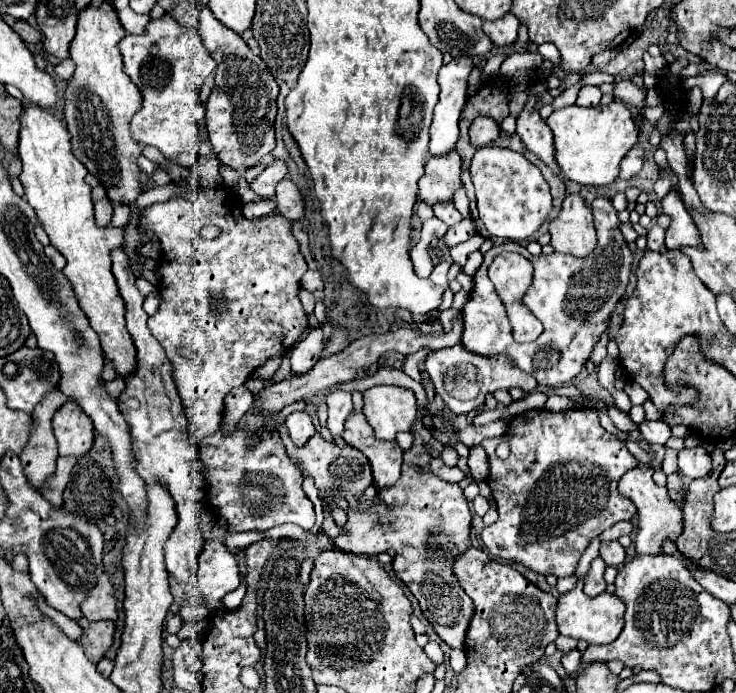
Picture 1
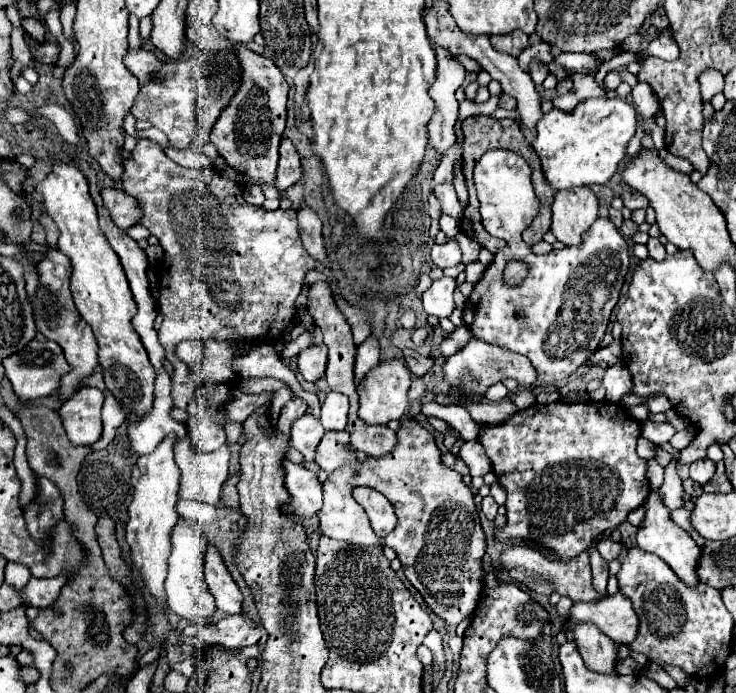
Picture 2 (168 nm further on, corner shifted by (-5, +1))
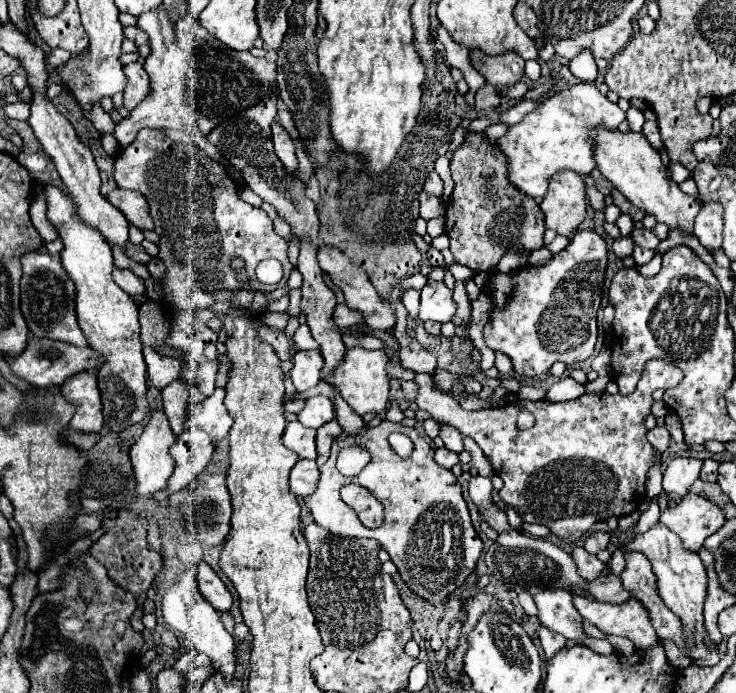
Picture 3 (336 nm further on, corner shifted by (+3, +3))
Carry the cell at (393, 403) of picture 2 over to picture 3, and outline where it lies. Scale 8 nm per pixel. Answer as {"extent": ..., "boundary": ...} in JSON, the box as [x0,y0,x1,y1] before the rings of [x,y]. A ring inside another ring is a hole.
{"extent":[332,348,390,416],"boundary":[[[352,348],[346,350],[344,356],[344,364],[340,364],[340,368],[336,368],[336,372],[332,374],[332,384],[336,384],[336,388],[340,388],[342,398],[348,402],[348,406],[364,416],[368,412],[374,414],[382,414],[388,406],[388,396],[390,396],[390,376],[386,372],[390,358],[386,356],[384,350],[364,350],[364,348]]]}

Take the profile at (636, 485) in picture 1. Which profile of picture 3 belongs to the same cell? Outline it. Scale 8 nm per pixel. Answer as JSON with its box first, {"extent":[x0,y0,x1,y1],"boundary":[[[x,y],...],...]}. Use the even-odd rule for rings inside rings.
{"extent":[624,524,720,666],"boundary":[[[654,524],[648,532],[638,534],[624,550],[638,550],[642,554],[646,554],[646,558],[652,562],[654,574],[658,578],[658,592],[664,598],[664,604],[682,618],[686,636],[694,636],[696,640],[696,650],[692,652],[690,660],[692,664],[698,666],[714,666],[720,662],[718,652],[716,652],[716,644],[710,642],[706,630],[704,630],[704,600],[706,600],[706,586],[708,586],[708,574],[706,568],[700,560],[700,556],[696,552],[690,552],[682,546],[682,540],[668,530],[664,524]]]}

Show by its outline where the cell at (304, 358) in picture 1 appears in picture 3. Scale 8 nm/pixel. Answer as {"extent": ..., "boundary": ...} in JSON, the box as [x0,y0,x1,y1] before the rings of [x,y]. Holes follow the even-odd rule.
{"extent":[292,350,324,392],"boundary":[[[300,350],[292,358],[292,382],[298,392],[304,392],[308,388],[314,388],[320,382],[320,370],[324,366],[322,356],[318,350]]]}

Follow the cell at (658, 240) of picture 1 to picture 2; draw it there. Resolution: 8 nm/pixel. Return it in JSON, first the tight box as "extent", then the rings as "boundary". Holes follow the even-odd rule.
{"extent":[646,238,666,262],"boundary":[[[650,238],[650,240],[646,242],[646,248],[648,248],[648,254],[650,254],[652,260],[656,260],[656,262],[662,262],[662,260],[664,260],[666,250],[664,250],[664,246],[660,244],[658,238]]]}

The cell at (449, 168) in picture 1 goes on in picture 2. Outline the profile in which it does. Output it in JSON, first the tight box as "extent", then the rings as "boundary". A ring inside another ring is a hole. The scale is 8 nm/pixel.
{"extent":[428,44,466,154],"boundary":[[[434,44],[434,52],[438,70],[436,70],[436,82],[430,86],[428,92],[436,104],[436,112],[428,126],[428,136],[430,136],[430,146],[436,148],[440,154],[444,154],[456,140],[454,124],[458,114],[458,100],[454,92],[462,86],[466,70],[442,46]]]}

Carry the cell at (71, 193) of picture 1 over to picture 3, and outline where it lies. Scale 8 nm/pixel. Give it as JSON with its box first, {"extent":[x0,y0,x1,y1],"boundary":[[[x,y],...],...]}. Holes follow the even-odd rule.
{"extent":[44,184,150,432],"boundary":[[[54,184],[44,186],[44,196],[48,204],[46,216],[64,242],[64,250],[60,254],[62,266],[76,286],[78,324],[88,340],[88,346],[106,360],[98,370],[98,388],[104,404],[104,426],[108,430],[122,432],[124,428],[130,428],[150,414],[150,406],[146,400],[148,386],[140,344],[138,304],[114,282],[112,248],[94,226],[82,220],[82,216],[78,214],[76,198],[66,188],[58,188]]]}

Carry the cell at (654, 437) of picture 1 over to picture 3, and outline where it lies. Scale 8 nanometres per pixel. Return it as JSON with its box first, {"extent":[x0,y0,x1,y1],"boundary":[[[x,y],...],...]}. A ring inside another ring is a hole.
{"extent":[646,426,670,452],"boundary":[[[656,426],[656,428],[648,430],[646,438],[652,444],[652,448],[658,450],[658,452],[664,452],[668,448],[668,444],[670,444],[670,434],[668,434],[668,430],[664,426]]]}

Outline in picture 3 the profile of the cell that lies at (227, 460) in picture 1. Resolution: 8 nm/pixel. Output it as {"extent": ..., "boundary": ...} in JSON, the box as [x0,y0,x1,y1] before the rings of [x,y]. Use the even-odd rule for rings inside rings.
{"extent":[288,460,320,498],"boundary":[[[298,460],[288,476],[290,492],[298,498],[312,496],[312,492],[316,490],[318,476],[320,476],[320,472],[318,472],[318,466],[314,460]]]}

